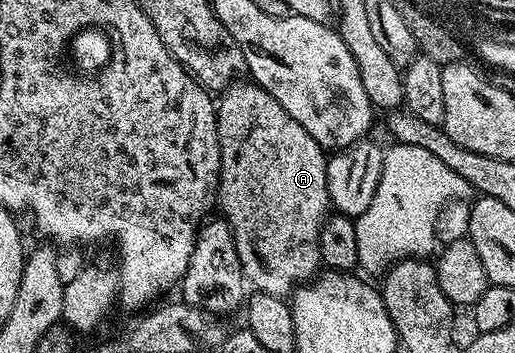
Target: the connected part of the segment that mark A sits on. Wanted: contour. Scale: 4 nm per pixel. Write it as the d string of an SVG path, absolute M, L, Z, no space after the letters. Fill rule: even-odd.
M233 81L227 88L219 92L218 102L216 103L216 124L218 125L218 141L220 142L218 207L224 210L222 218L232 231L234 245L238 249L238 261L244 270L245 280L255 290L262 293L288 297L291 296L297 287L309 282L322 267L320 258L320 228L324 226L326 216L330 211L328 186L326 185L328 155L324 148L318 145L318 141L314 141L314 137L310 137L310 133L306 133L306 129L302 129L302 125L298 125L298 121L294 121L294 117L290 117L290 113L286 113L286 109L282 109L282 105L278 105L278 101L274 101L274 97L270 97L270 93L266 93L266 89L262 89L255 81L242 82L244 81Z

